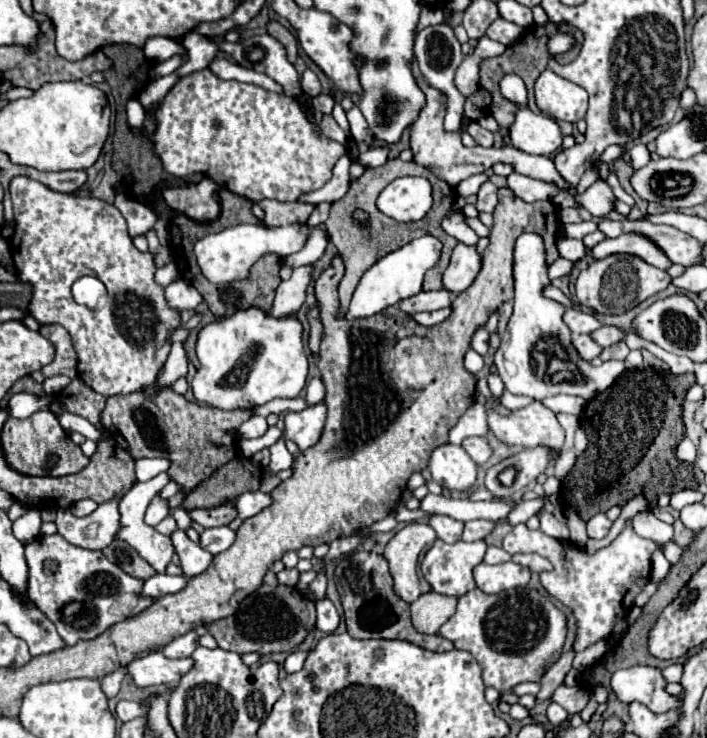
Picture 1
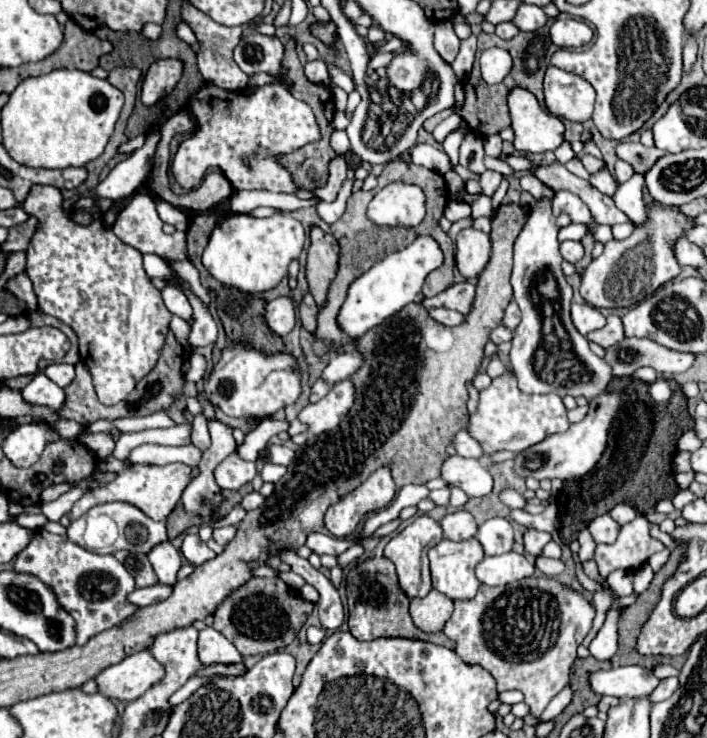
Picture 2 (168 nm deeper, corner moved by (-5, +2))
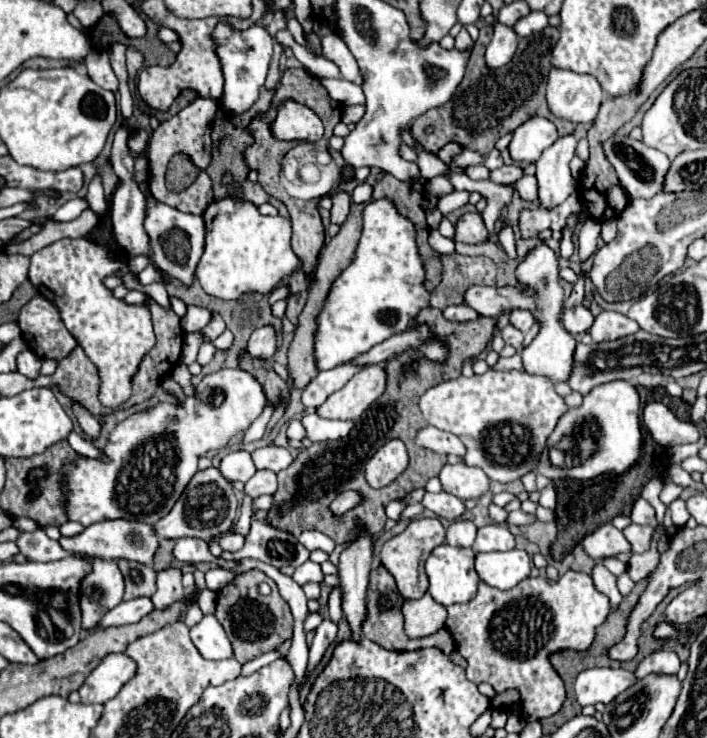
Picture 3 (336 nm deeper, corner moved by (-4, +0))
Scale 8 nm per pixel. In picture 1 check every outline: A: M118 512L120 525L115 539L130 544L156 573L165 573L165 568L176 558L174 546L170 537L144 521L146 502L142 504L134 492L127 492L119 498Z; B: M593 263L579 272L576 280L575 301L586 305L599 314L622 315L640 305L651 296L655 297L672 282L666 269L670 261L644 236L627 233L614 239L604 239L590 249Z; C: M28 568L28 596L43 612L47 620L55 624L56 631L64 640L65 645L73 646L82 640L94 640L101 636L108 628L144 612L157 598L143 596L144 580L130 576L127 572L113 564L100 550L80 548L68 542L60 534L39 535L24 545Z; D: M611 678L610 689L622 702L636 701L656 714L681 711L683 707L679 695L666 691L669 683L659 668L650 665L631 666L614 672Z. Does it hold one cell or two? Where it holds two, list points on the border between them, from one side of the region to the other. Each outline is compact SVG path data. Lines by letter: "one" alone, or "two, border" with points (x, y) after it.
A: one
B: two, border (593, 261), (610, 254), (630, 254), (665, 271)
C: one
D: one

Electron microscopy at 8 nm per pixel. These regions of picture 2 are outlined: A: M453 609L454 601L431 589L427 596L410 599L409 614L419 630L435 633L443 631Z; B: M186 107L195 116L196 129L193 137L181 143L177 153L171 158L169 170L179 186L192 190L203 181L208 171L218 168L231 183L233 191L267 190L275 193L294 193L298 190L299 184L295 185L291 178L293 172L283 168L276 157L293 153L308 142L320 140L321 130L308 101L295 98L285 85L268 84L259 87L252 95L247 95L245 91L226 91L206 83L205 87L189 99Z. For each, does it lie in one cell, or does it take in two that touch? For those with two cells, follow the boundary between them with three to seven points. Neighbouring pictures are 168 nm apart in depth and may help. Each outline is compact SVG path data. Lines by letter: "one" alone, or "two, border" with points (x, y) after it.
A: one
B: one

